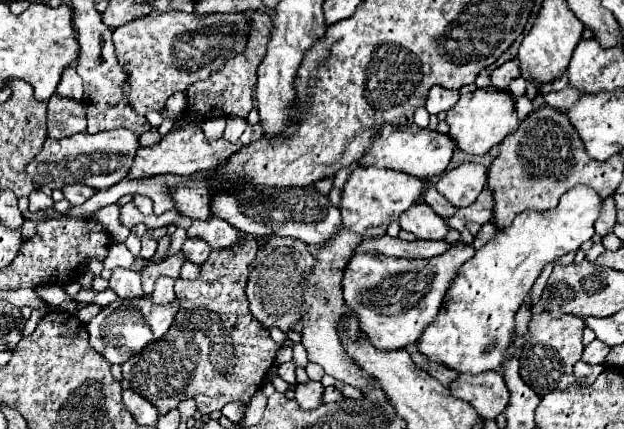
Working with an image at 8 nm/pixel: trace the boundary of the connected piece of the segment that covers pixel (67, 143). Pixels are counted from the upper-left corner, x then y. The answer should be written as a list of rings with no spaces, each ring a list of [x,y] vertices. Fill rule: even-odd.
[[[124,128],[98,134],[78,132],[60,140],[46,138],[40,154],[36,154],[36,158],[26,164],[26,172],[38,186],[50,186],[52,190],[64,188],[68,184],[84,184],[96,190],[104,190],[118,184],[124,174],[128,174],[128,166],[132,166],[132,154],[136,148],[138,136]]]

